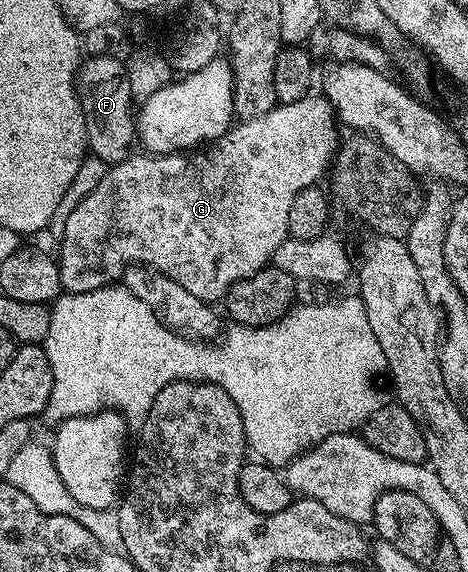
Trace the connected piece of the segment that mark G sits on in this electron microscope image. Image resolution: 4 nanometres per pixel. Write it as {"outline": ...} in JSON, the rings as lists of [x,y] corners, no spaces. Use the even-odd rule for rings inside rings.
{"outline":[[[311,93],[305,99],[295,103],[278,103],[272,110],[260,117],[231,126],[230,130],[225,131],[209,150],[198,149],[193,153],[176,155],[134,153],[124,161],[107,166],[104,177],[98,182],[96,189],[92,189],[92,193],[88,193],[88,197],[84,197],[84,201],[80,205],[76,205],[76,209],[72,209],[70,216],[61,224],[62,257],[60,256],[58,267],[63,288],[70,293],[84,293],[92,289],[109,287],[115,281],[123,278],[127,267],[145,265],[172,277],[172,281],[178,281],[180,285],[184,285],[184,289],[188,289],[188,293],[200,297],[200,301],[214,305],[217,304],[217,299],[218,302],[225,300],[227,289],[236,285],[236,281],[244,281],[244,277],[252,277],[252,273],[256,273],[271,262],[276,249],[280,249],[282,242],[289,236],[288,209],[292,209],[292,201],[295,199],[296,193],[300,193],[300,189],[315,186],[319,182],[318,178],[325,169],[327,172],[335,158],[340,146],[339,124],[336,122],[334,107],[330,104],[329,99],[317,94]]]}

